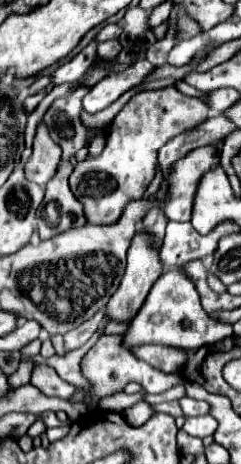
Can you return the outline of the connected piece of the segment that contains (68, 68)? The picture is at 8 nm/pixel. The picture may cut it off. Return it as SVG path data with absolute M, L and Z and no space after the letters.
M90 43L74 59L66 61L64 65L60 65L50 75L52 83L60 85L60 83L74 83L74 81L78 81L88 71L88 67L94 63L94 59L96 59L96 47L98 47L98 43Z

